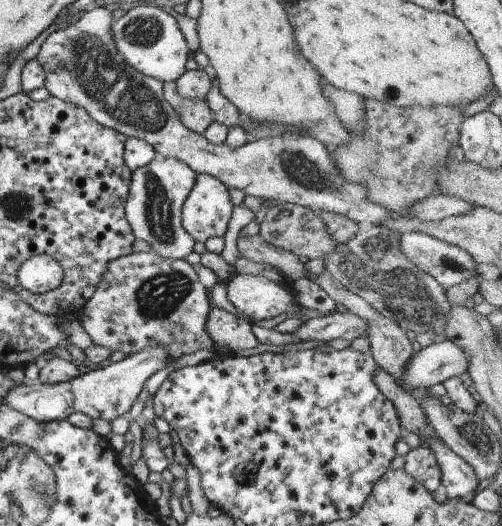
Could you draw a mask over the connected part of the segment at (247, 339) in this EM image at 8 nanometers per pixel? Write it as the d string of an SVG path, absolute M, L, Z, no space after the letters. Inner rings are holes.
M215 306L208 312L205 332L213 343L215 356L223 355L220 352L223 348L232 354L237 350L251 351L258 344L251 333L250 322Z

